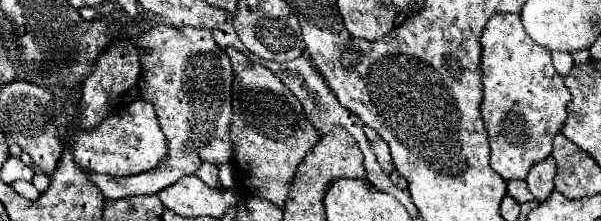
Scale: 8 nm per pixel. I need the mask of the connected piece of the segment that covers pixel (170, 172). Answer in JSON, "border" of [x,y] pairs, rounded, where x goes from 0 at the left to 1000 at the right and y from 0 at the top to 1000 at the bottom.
{"border":[[[263,109],[240,136],[226,181],[226,208],[233,226],[236,308],[226,407],[233,443],[256,471],[266,579],[280,633],[280,697],[263,760],[213,805],[153,778],[153,824],[170,851],[170,878],[183,905],[253,887],[300,805],[326,787],[339,733],[356,751],[386,733],[386,471],[379,443],[386,389],[386,290],[379,244],[353,181],[353,145],[323,118],[290,127]]]}

